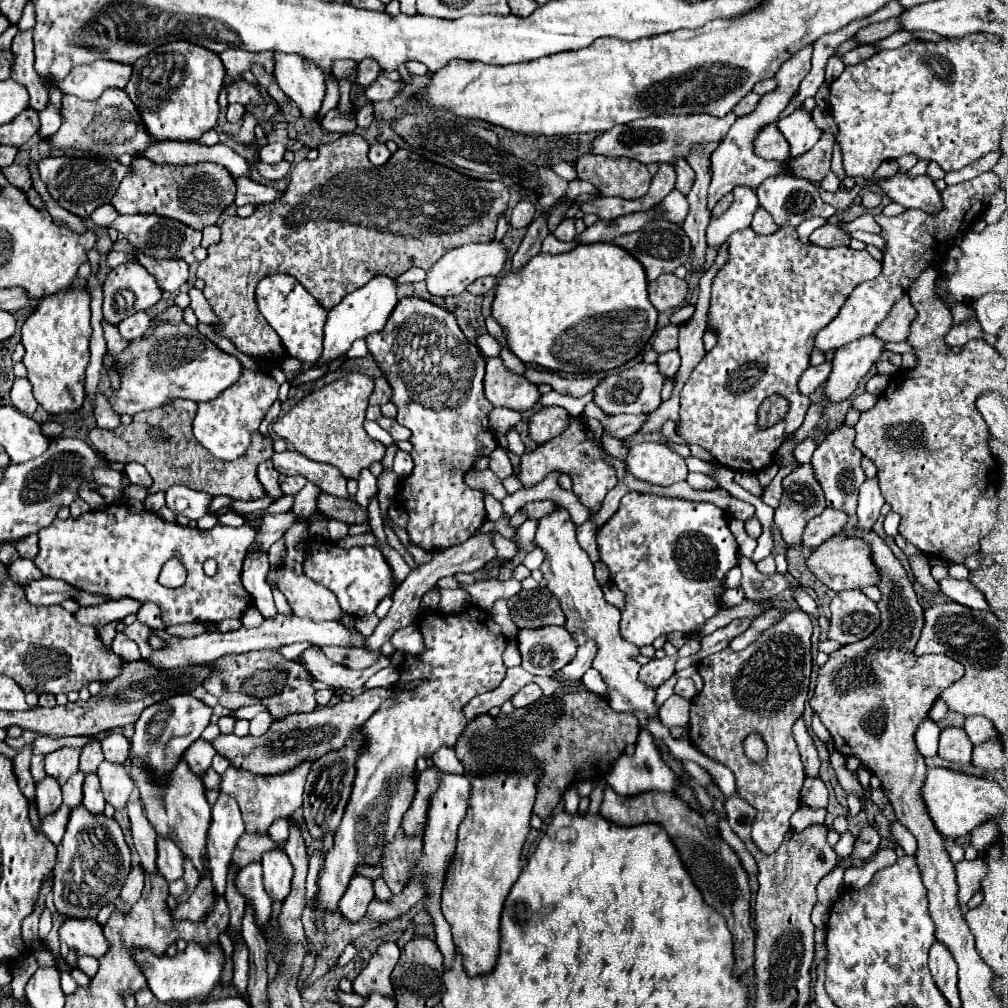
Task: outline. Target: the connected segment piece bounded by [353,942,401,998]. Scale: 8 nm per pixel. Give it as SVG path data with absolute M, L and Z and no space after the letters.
M383 942L377 952L371 956L365 970L353 980L353 990L367 998L371 992L379 992L383 996L393 996L391 972L399 962L401 950L395 942Z

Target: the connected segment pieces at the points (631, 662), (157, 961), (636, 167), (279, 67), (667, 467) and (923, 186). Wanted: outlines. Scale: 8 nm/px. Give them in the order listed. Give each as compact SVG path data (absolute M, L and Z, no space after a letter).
M555 508L551 514L543 516L537 526L535 542L545 552L545 560L541 564L543 586L559 600L561 610L565 614L565 630L577 640L579 646L585 642L595 642L597 654L593 658L593 668L603 676L607 684L609 706L615 712L631 712L639 720L639 728L647 730L649 720L659 718L659 708L655 704L655 688L643 684L639 680L641 664L635 660L639 656L639 648L627 644L619 634L621 614L615 606L611 606L603 598L603 590L593 576L593 564L587 552L577 542L577 526L573 524L569 512L565 508Z
M189 942L187 948L173 958L169 956L155 956L149 950L137 950L135 960L143 968L143 974L147 976L149 990L159 998L161 1002L187 1002L195 998L209 998L211 992L221 986L221 976L225 970L225 952L221 944L209 944L203 948L197 942Z
M581 156L575 162L581 180L591 182L603 196L639 198L647 192L659 164L639 164L637 160L611 156Z
M275 54L275 60L279 88L299 106L305 124L315 122L325 100L325 74L303 56Z
M661 442L633 444L627 456L627 472L657 486L671 486L687 478L685 460Z
M897 172L891 178L873 182L873 186L881 188L893 202L905 208L921 208L927 214L935 214L939 212L939 208L943 208L939 200L939 190L927 174L911 178L905 172Z

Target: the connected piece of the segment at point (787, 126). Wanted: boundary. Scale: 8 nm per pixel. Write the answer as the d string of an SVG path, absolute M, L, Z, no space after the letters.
M797 110L789 114L787 118L777 122L777 128L787 138L791 146L791 156L801 156L807 150L811 150L811 146L815 146L815 142L822 134L822 131L813 122L811 112L807 110Z

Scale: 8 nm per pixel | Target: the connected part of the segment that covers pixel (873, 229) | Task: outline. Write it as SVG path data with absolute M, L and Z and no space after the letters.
M864 214L851 222L842 223L840 224L840 227L848 234L851 234L856 230L865 231L872 234L879 234L880 232L880 226L870 214Z

